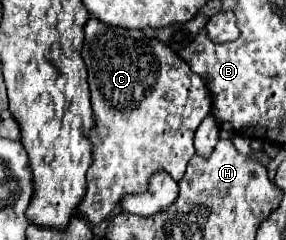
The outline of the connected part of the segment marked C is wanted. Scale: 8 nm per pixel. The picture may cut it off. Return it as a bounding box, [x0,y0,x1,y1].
[79,18,209,224]

